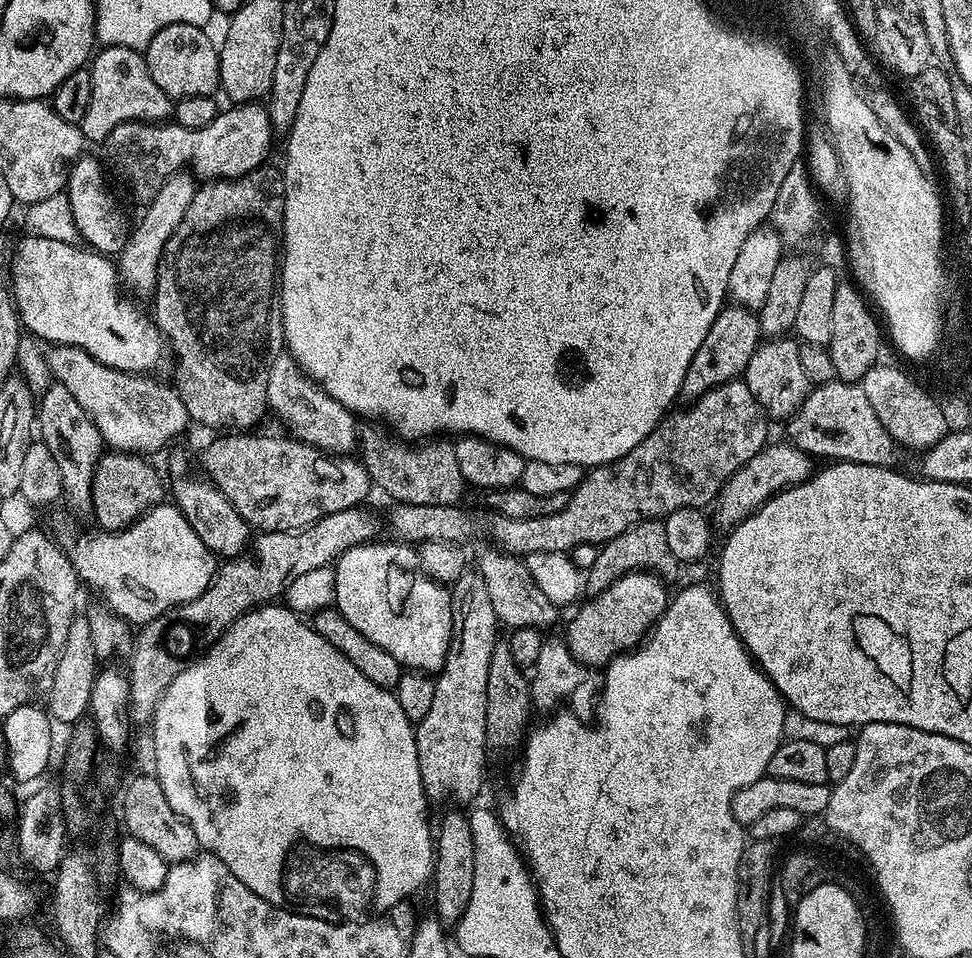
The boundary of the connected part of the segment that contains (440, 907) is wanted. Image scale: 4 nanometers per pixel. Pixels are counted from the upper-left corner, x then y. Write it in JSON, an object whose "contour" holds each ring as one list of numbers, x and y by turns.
{"contour":[[448,812,440,820,440,832,438,828,434,836,431,888,435,919,441,925,455,926,466,912,470,890,474,890,474,834,470,834,470,822,464,812]]}

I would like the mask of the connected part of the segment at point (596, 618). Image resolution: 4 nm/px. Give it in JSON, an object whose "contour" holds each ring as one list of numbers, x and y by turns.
{"contour":[[631,572,597,596,585,599,579,605,580,613,569,622,566,635,566,643,576,661,589,669,600,670,617,656,635,649,668,608,670,592,664,587,665,581,655,572]]}

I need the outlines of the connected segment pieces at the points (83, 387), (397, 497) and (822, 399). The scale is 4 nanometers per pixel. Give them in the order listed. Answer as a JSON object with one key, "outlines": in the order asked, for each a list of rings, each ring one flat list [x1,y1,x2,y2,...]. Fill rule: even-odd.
{"outlines":[[[53,345,45,355,45,362,51,377,57,383,66,386,66,390,74,395,78,404,90,414,91,420,98,426,105,445,113,451,152,454,148,452,162,449,190,426,185,403,171,385,166,386,152,380,156,378,108,367,80,347,68,345]],[[380,426,361,427,358,432,358,450,362,455,364,469,368,471,373,485,381,488,396,504,414,506,459,505,466,485,462,470,458,470,456,446,448,438,432,438,419,446,409,446,399,439,387,440,385,429]],[[837,378,813,387,799,410,787,421,786,428,787,439,813,458,829,456,827,459,832,462,845,460,883,468,899,465,901,453,896,440,890,438,886,426,882,426,878,414,874,414,870,398,866,398,863,387,856,382]]]}

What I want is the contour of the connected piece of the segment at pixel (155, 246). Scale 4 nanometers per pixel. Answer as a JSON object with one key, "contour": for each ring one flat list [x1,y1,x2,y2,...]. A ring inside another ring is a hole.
{"contour":[[191,171,176,172,162,186,162,190,158,190,158,194,152,200,147,201,144,217,129,231,128,241,124,243,124,249,118,253,118,275,122,281,123,287,133,292,131,295,151,297,156,290,156,279,160,273,160,260,164,257,164,247,170,238,170,234,174,234,174,230,178,230,178,222,182,222,182,218,186,218,186,210,190,206,190,202,194,202,194,194,198,187,198,180]]}

